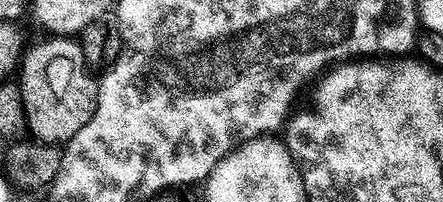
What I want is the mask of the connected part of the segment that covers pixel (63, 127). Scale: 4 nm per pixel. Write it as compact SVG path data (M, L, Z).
M57 35L46 38L25 49L18 68L18 87L25 125L30 132L32 128L31 135L43 143L60 146L86 126L90 112L87 107L84 109L84 94L95 95L98 82L94 76L88 76L77 39Z

